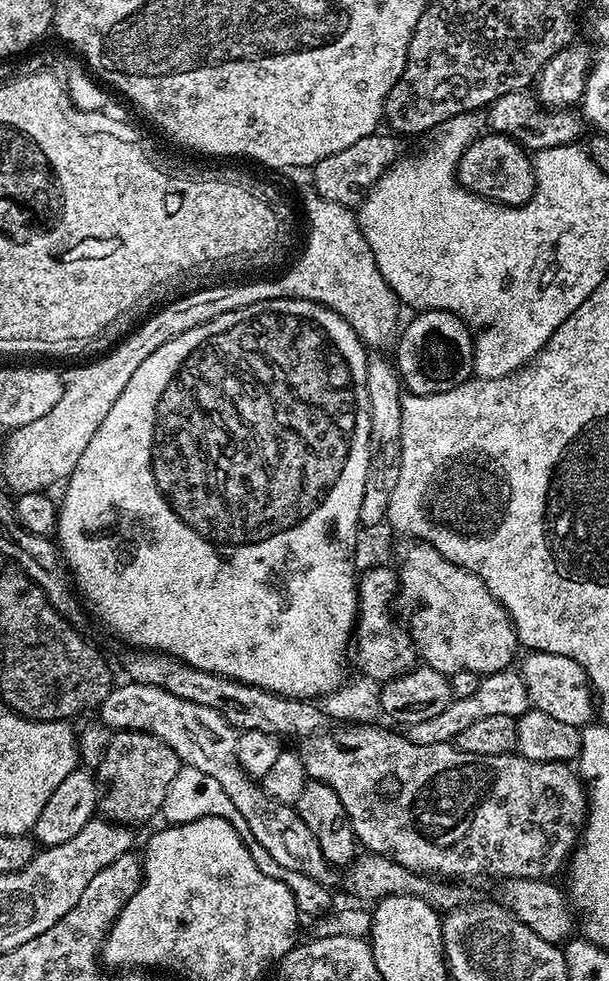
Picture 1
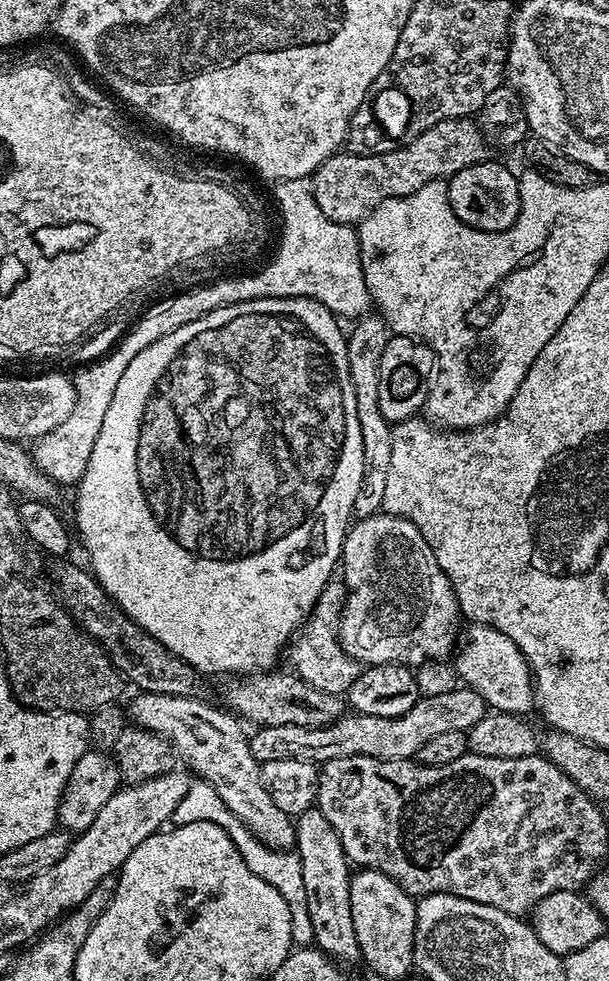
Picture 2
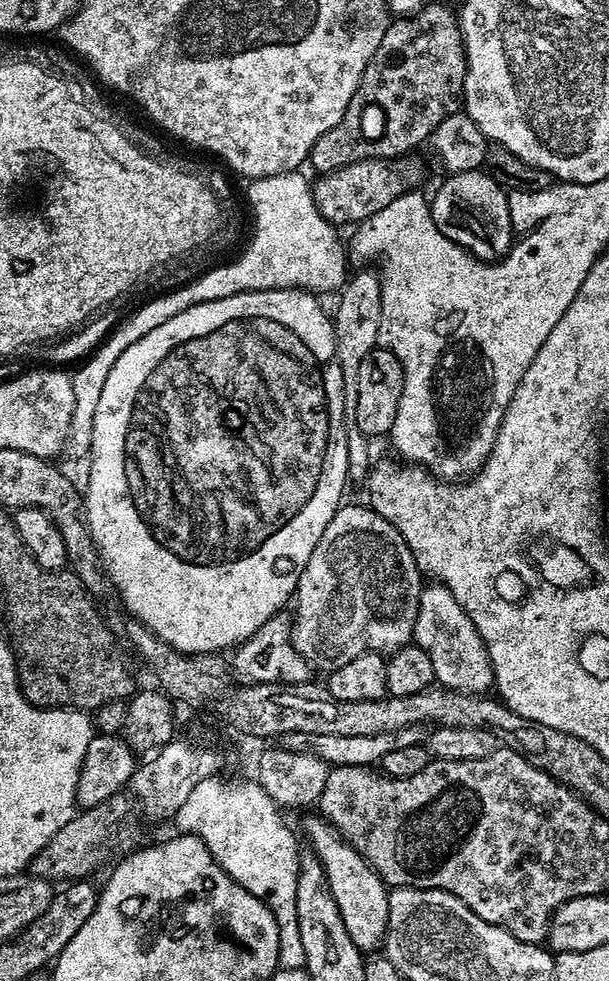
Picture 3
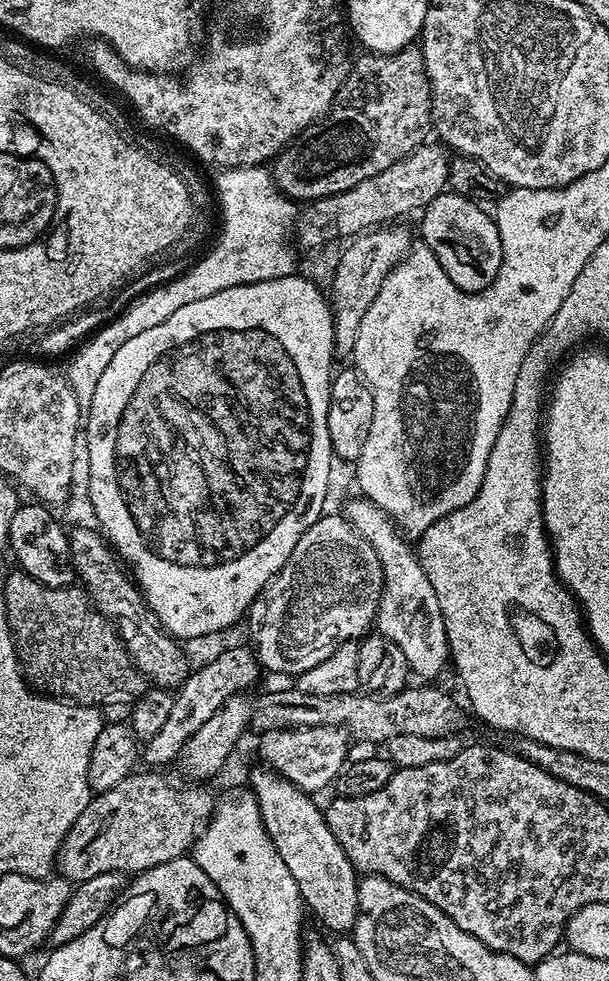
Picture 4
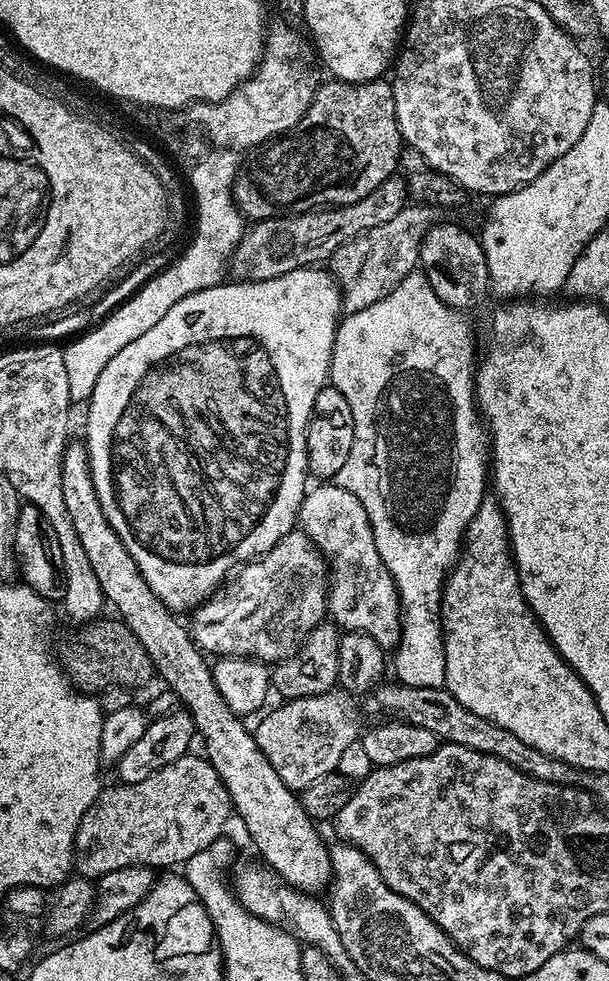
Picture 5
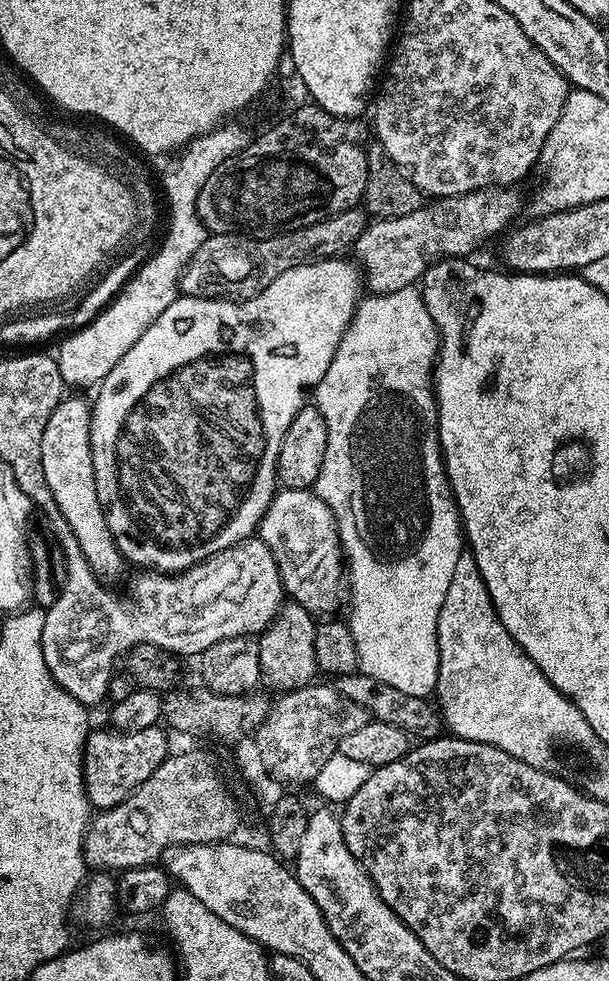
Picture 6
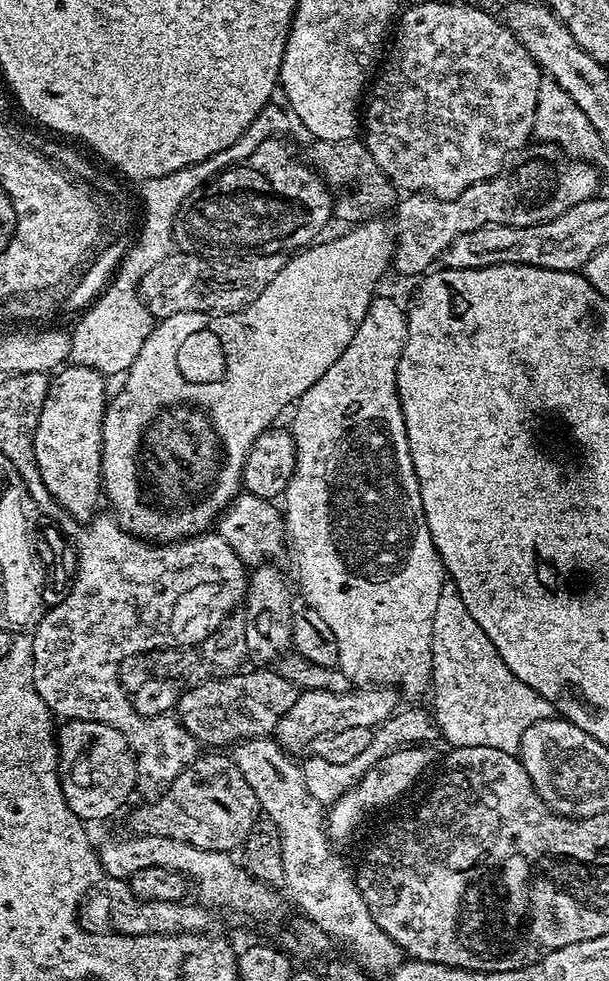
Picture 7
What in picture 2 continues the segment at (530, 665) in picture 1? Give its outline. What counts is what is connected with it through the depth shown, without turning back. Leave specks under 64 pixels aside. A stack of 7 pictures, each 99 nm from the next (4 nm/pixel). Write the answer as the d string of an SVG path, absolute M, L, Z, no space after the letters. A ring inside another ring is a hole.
M474 624L468 634L466 644L461 648L456 660L454 659L454 671L457 677L467 686L479 694L485 705L497 713L524 716L526 712L535 707L534 677L528 660L518 650L518 646L512 639L507 638L501 631L488 625Z

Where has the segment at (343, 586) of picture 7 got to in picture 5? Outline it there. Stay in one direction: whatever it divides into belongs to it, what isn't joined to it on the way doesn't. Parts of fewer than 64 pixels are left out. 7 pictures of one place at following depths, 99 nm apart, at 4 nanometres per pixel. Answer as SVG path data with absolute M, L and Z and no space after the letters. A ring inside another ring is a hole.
M417 270L411 272L406 278L402 278L402 282L398 282L398 286L394 286L394 290L390 290L390 294L386 294L386 298L374 302L374 306L366 306L366 310L345 315L336 325L336 337L334 338L334 346L332 347L332 363L330 365L330 384L331 387L341 392L350 406L352 425L356 428L356 439L352 442L350 454L346 458L346 462L342 462L342 473L346 474L343 477L342 484L350 491L356 493L358 499L361 500L362 506L365 507L366 514L369 516L369 522L372 524L373 538L374 542L377 544L380 560L384 563L385 570L392 575L393 582L396 584L396 589L399 592L399 603L402 605L402 631L399 645L395 649L395 653L400 656L440 656L440 650L444 647L444 644L436 644L436 625L441 623L440 597L444 590L444 582L447 580L448 574L452 570L452 565L456 563L462 551L462 541L464 539L464 533L468 530L468 524L476 517L477 510L480 509L481 504L483 504L486 499L486 493L484 493L484 484L486 488L486 432L482 427L482 417L474 399L474 365L478 360L478 351L476 352L476 340L472 337L472 328L468 325L468 320L464 315L465 313L463 311L449 308L446 301L443 300L440 295L434 294L434 290L430 286L427 276L424 275L423 271Z

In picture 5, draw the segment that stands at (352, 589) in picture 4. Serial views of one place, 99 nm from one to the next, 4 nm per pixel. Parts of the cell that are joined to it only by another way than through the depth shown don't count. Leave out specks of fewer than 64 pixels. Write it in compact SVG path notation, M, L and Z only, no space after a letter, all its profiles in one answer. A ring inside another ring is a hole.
M288 538L279 540L269 552L265 552L255 562L243 565L235 573L236 580L229 579L223 590L207 597L204 603L191 613L193 616L190 635L205 653L217 652L215 655L220 658L252 657L254 660L272 666L293 656L304 637L321 623L321 597L320 600L316 597L310 581L300 577L300 563L304 560L305 541L291 540Z

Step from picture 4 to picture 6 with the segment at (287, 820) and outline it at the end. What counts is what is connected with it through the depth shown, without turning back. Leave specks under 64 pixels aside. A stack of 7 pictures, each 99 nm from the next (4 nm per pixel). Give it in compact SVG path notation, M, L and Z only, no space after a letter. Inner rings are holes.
M65 395L54 414L50 414L46 426L38 434L38 459L46 478L46 486L50 486L50 494L54 494L54 502L58 502L62 518L66 518L66 526L70 526L86 562L90 562L90 570L94 570L101 581L112 582L108 580L116 580L123 574L126 561L114 534L110 534L104 504L98 498L90 442L92 410L89 401L84 401L80 396L83 395Z

